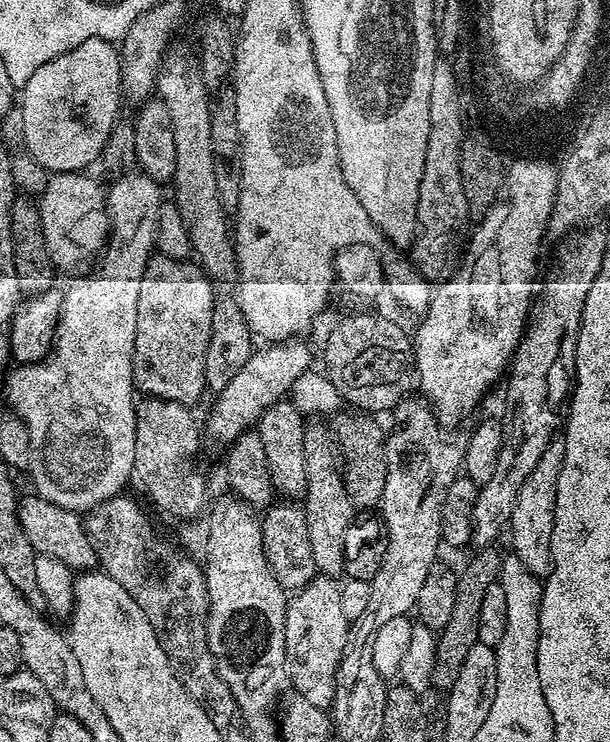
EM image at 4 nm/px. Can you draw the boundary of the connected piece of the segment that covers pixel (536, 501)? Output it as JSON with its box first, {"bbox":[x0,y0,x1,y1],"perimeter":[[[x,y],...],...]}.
{"bbox":[510,438,566,578],"perimeter":[[[553,438],[550,446],[546,446],[546,454],[538,458],[538,466],[534,466],[530,478],[522,482],[522,490],[518,490],[518,502],[514,502],[514,514],[510,525],[512,532],[511,551],[534,575],[544,578],[552,571],[552,531],[554,530],[554,510],[558,494],[558,474],[562,474],[562,462],[566,454],[563,439]]]}

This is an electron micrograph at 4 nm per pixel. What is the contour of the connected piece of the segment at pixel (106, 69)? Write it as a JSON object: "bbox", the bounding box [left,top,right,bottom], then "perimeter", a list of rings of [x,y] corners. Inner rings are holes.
{"bbox":[18,38,122,173],"perimeter":[[[86,38],[66,54],[38,66],[30,82],[26,82],[18,96],[18,106],[22,110],[22,130],[24,131],[23,147],[49,173],[84,172],[87,164],[101,159],[106,146],[106,138],[112,127],[118,123],[122,101],[120,86],[120,53],[117,45],[102,38]]]}

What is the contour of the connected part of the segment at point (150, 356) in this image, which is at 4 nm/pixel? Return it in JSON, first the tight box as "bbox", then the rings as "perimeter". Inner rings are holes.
{"bbox":[132,254,217,406],"perimeter":[[[159,254],[149,260],[142,278],[142,290],[138,290],[138,330],[132,359],[132,382],[145,397],[192,406],[200,395],[205,395],[206,346],[210,346],[212,311],[217,298],[212,288],[213,281],[209,280],[199,263],[166,258]]]}

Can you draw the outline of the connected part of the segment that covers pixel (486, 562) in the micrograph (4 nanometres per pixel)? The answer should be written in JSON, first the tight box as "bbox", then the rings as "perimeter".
{"bbox":[433,546,501,690],"perimeter":[[[484,546],[479,549],[480,552],[468,565],[463,569],[459,569],[456,577],[456,593],[454,594],[454,611],[450,614],[450,622],[446,622],[446,626],[439,629],[438,639],[436,642],[436,669],[434,670],[433,685],[437,689],[447,690],[454,686],[454,682],[458,678],[458,670],[462,666],[462,662],[466,662],[466,654],[470,654],[470,650],[474,645],[480,643],[478,638],[478,614],[482,614],[482,602],[486,599],[486,590],[490,585],[497,583],[500,579],[500,561],[501,553],[496,553],[497,549],[492,546]]]}

